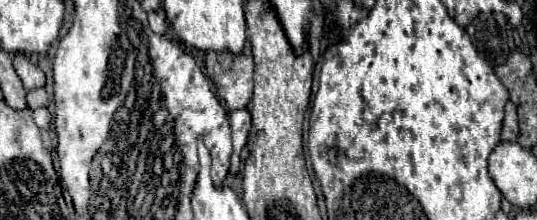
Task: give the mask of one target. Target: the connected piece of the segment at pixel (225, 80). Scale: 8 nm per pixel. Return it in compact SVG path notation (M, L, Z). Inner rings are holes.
M207 52L205 70L229 110L247 108L253 96L253 56Z

